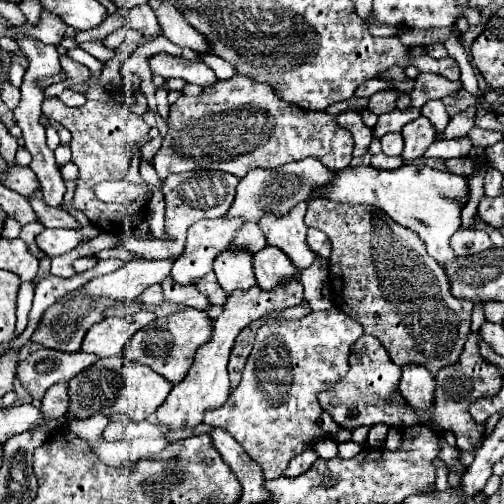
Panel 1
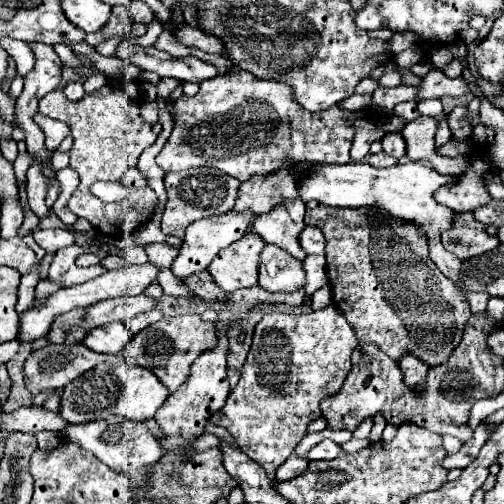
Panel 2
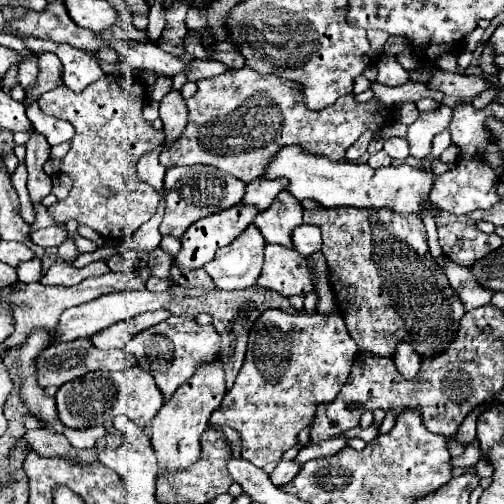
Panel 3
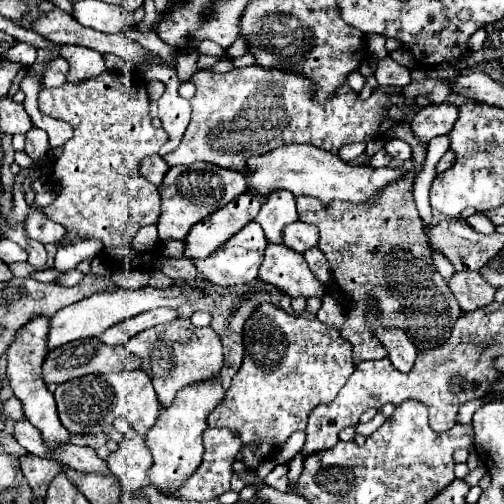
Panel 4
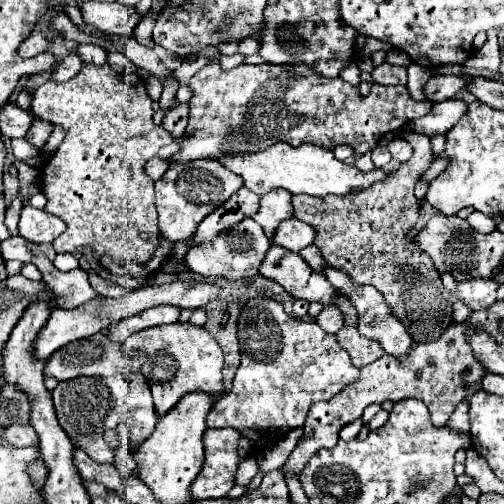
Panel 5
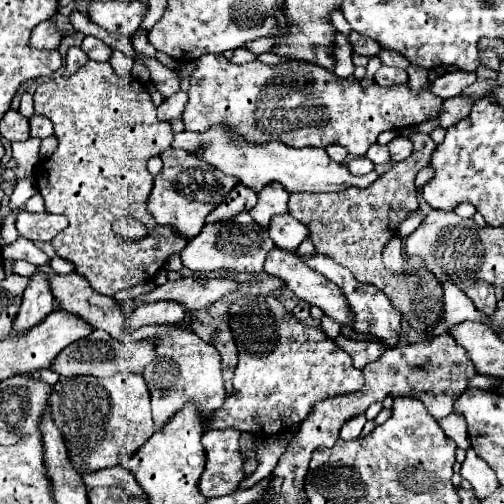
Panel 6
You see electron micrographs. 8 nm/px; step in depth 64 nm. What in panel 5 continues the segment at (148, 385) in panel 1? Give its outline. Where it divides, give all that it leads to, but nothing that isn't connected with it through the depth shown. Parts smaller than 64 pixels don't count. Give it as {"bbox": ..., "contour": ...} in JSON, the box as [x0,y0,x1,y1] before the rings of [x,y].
{"bbox":[52,372,158,462],"contour":[[[142,372],[114,374],[110,378],[84,376],[84,378],[64,380],[58,382],[52,396],[54,396],[54,406],[60,426],[68,432],[74,446],[82,448],[96,462],[112,462],[114,456],[114,450],[102,438],[106,428],[116,428],[120,422],[130,424],[130,442],[134,446],[139,446],[146,440],[148,434],[154,432],[154,426],[158,422],[150,386]]]}

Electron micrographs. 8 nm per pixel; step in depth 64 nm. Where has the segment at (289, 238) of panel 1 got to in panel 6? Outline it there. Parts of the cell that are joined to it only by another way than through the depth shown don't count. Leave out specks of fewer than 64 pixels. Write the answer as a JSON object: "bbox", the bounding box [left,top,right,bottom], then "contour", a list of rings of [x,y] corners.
{"bbox":[250,184,290,230],"contour":[[[272,184],[272,188],[264,188],[264,192],[258,194],[258,204],[256,208],[252,208],[250,216],[254,218],[256,224],[268,230],[274,216],[288,212],[288,198],[290,194],[284,192],[284,188],[276,188]]]}

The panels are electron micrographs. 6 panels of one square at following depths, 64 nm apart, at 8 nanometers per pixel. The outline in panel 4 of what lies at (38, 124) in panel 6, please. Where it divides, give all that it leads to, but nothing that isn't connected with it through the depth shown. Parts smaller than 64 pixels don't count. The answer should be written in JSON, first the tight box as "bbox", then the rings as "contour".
{"bbox":[24,128,50,160],"contour":[[[32,128],[28,134],[26,134],[26,146],[24,146],[24,152],[34,160],[42,160],[50,150],[50,144],[48,144],[48,134],[44,134],[40,128]]]}

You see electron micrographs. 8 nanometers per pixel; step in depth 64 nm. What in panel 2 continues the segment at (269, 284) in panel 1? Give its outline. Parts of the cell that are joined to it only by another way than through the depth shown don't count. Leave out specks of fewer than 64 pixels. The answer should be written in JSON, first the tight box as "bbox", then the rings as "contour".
{"bbox":[258,244,304,292],"contour":[[[266,244],[258,262],[258,286],[268,292],[292,292],[304,286],[302,262],[278,246]]]}

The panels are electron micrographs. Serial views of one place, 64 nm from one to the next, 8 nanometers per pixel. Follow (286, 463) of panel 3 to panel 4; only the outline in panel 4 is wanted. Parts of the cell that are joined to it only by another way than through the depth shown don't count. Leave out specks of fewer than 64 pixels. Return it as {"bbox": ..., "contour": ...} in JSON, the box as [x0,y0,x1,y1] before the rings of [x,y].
{"bbox":[266,464,288,490],"contour":[[[280,464],[276,466],[268,476],[266,476],[268,484],[272,484],[276,490],[288,490],[288,466]]]}

